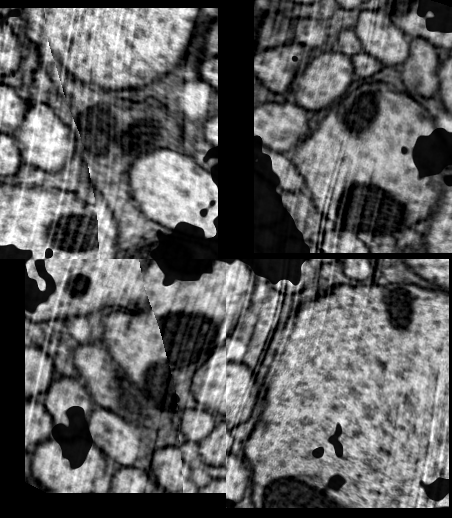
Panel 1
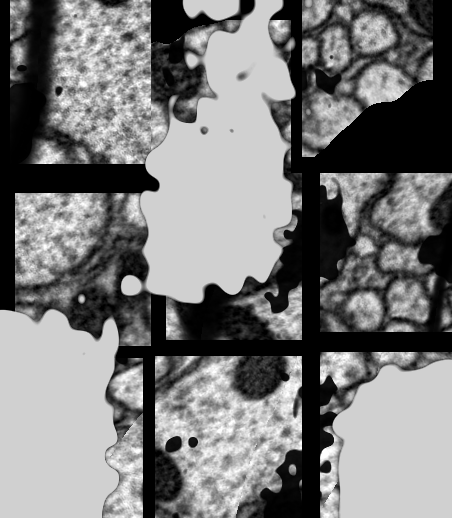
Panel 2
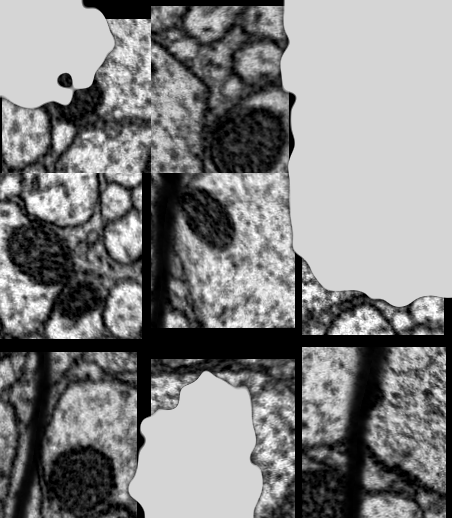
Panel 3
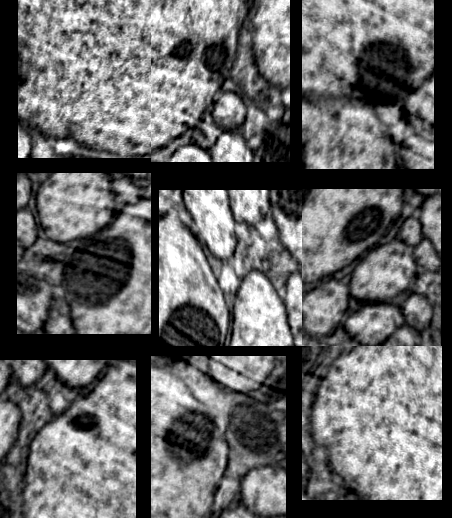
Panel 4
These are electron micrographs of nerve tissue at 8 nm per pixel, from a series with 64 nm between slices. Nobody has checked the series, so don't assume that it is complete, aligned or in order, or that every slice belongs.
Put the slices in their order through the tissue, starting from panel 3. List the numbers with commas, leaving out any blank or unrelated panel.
3, 1, 2, 4

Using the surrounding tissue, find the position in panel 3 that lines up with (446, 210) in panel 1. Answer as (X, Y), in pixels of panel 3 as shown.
(138, 115)

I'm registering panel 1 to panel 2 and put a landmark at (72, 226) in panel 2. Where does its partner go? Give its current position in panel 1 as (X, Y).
(127, 56)

